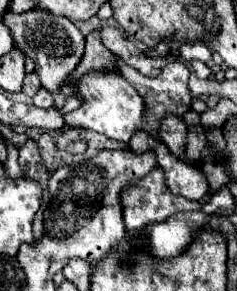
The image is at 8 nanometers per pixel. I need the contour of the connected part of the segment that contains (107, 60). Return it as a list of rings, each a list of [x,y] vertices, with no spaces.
[[[94,30],[87,35],[85,54],[83,54],[79,66],[71,72],[69,82],[81,80],[85,74],[89,74],[89,70],[95,70],[95,72],[115,70],[117,72],[117,56],[111,56],[109,50],[105,50],[105,46],[101,44],[99,30]]]

